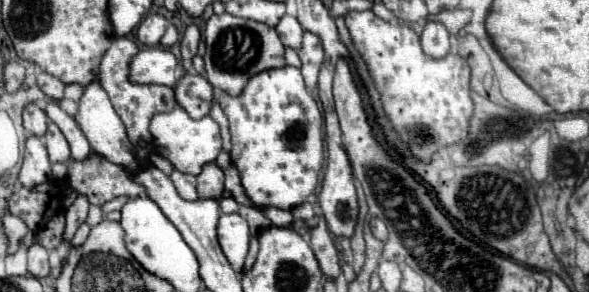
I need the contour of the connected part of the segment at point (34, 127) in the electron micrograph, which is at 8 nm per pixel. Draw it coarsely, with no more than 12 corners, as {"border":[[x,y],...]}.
{"border":[[36,104],[24,108],[24,128],[44,136],[48,116]]}

